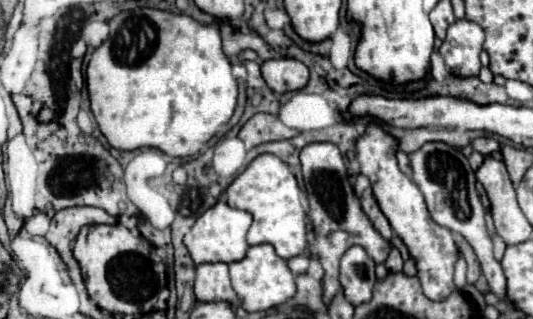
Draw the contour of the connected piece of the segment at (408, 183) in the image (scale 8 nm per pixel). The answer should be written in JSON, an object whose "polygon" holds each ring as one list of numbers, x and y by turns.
{"polygon":[[370,122,366,126,366,132,356,140,356,158,360,162,362,174,368,176,368,180,372,182,372,190,380,204,380,210,390,220,392,230,408,246,410,256,416,258,418,278,422,282,424,294,430,300,442,300,456,290,454,278,452,278,454,262,456,262,454,236,448,228,436,224,430,218,430,212,426,208,420,188,398,168,396,148,398,148,398,140,394,136,390,136,388,132,384,132,376,122]]}

